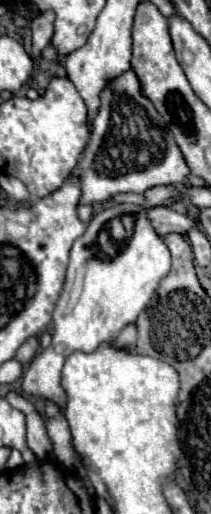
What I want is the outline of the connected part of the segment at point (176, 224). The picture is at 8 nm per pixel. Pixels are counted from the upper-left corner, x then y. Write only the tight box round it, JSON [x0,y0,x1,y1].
[147,207,195,235]

